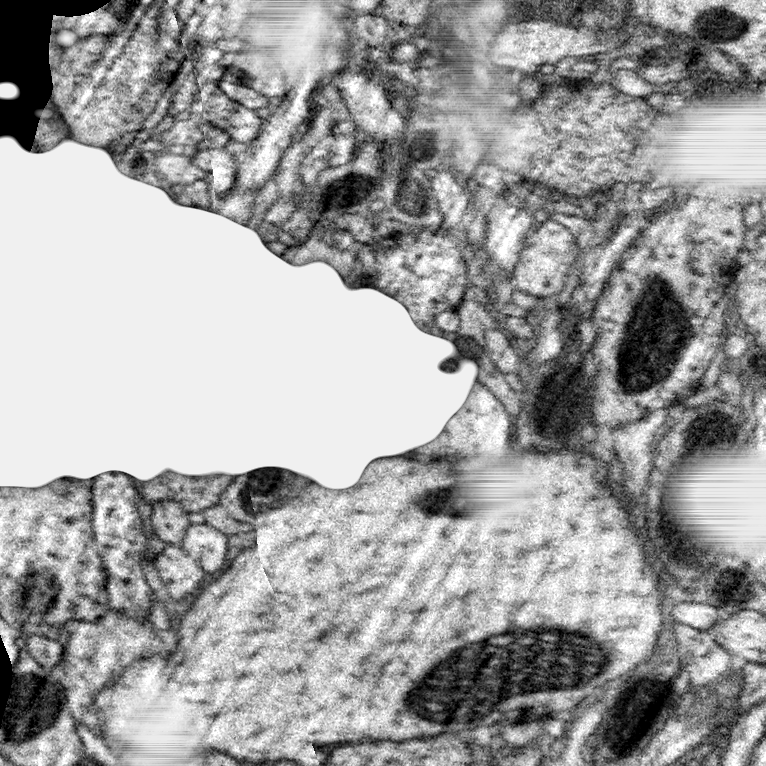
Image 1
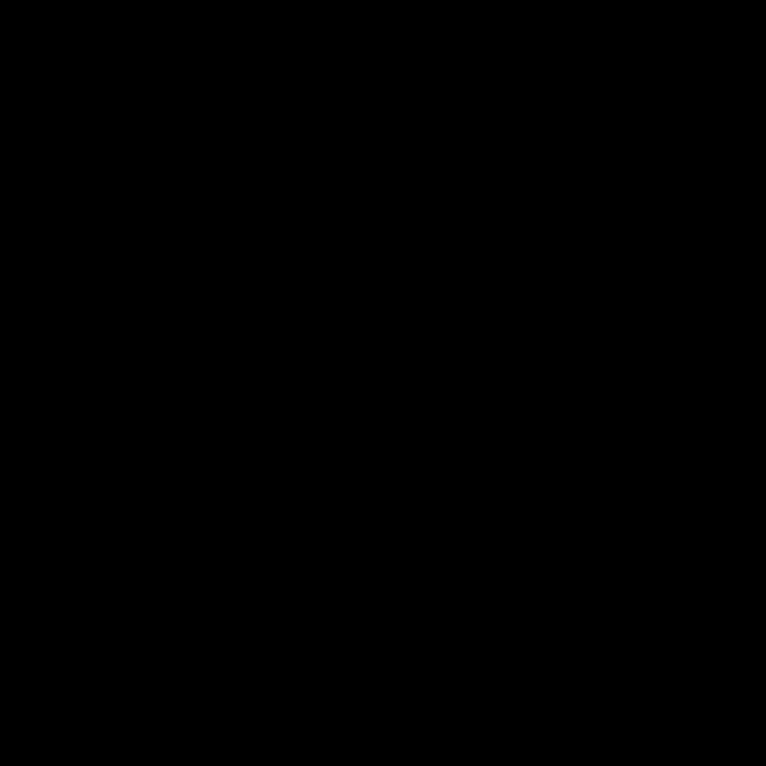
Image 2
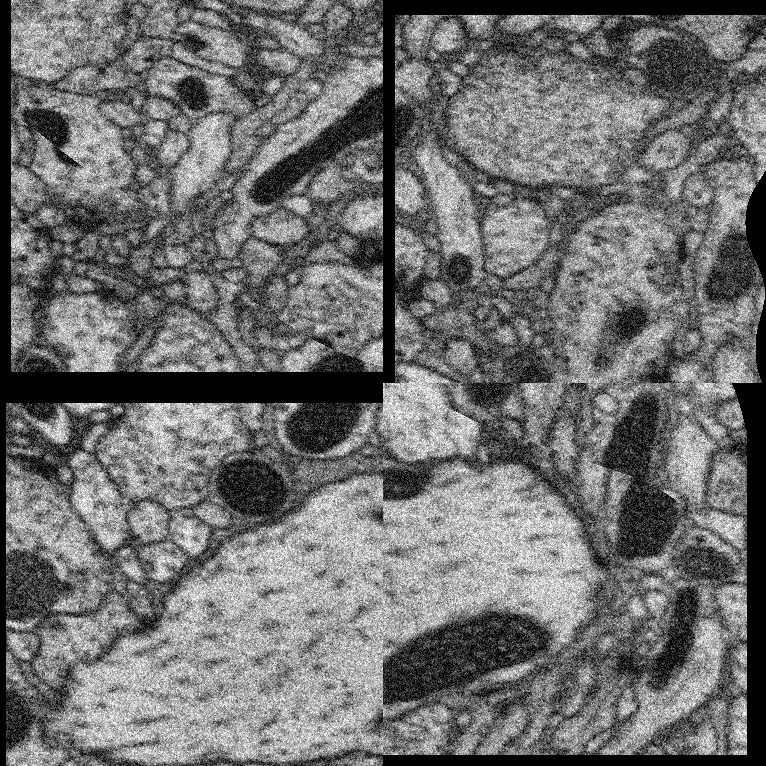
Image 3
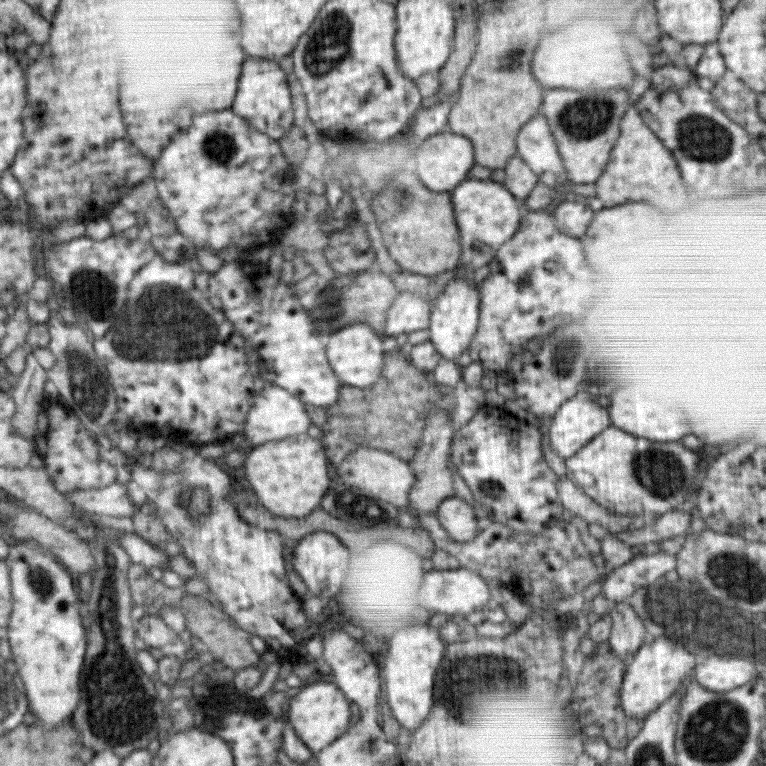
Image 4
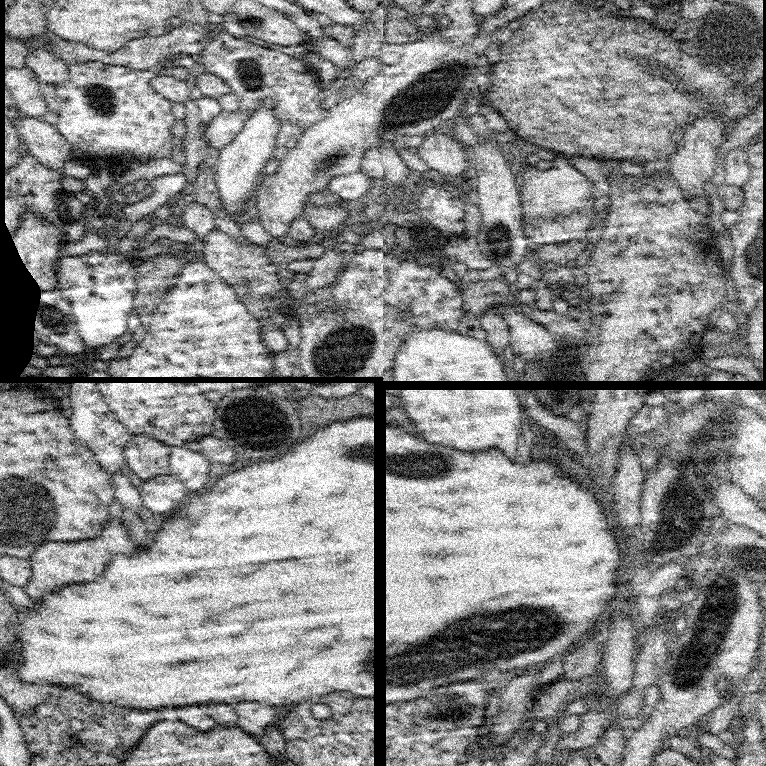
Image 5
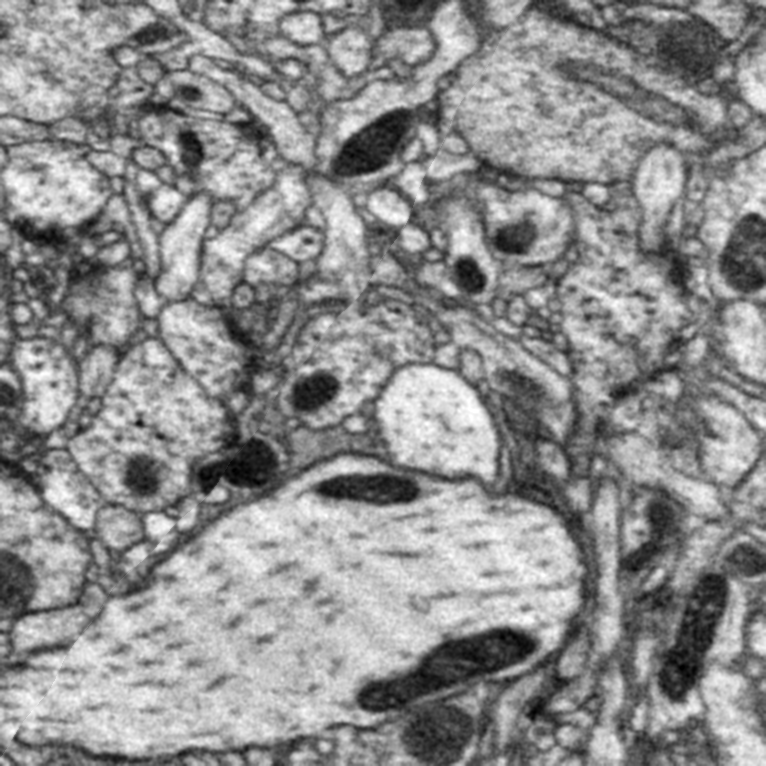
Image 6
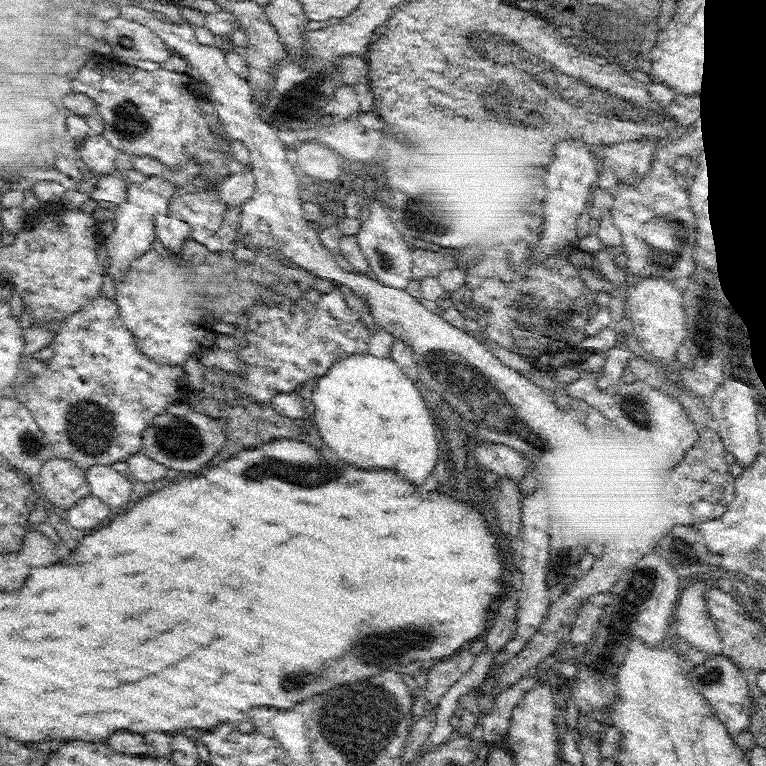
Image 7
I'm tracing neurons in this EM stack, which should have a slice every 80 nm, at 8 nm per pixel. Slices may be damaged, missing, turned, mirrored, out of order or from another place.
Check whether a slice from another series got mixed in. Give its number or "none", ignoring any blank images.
4

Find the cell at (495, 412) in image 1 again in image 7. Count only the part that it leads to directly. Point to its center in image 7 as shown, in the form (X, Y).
(371, 415)

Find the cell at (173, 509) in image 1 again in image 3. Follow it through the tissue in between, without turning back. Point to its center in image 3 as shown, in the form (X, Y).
(148, 522)

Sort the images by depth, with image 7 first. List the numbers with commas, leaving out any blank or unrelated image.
7, 6, 5, 3, 1

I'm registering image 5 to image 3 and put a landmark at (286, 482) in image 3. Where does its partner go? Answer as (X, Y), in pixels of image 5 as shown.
(290, 420)

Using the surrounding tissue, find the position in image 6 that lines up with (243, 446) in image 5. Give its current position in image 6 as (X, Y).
(233, 486)

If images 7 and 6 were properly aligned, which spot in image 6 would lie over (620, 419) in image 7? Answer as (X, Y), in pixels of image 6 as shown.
(684, 426)

